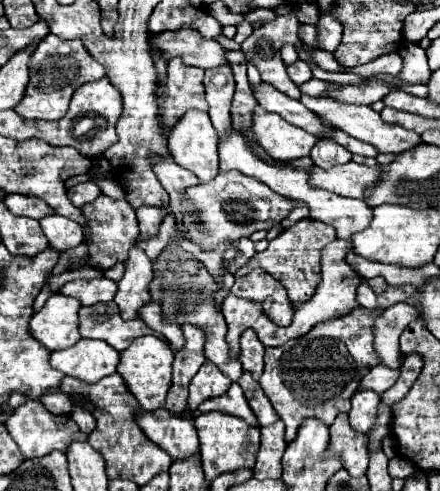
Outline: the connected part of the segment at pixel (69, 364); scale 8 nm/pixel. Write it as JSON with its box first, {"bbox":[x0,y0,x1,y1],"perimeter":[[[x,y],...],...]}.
{"bbox":[51,339,119,383],"perimeter":[[[81,339],[69,349],[59,349],[51,353],[51,367],[81,379],[95,383],[105,375],[113,375],[119,363],[119,353],[105,341]]]}

